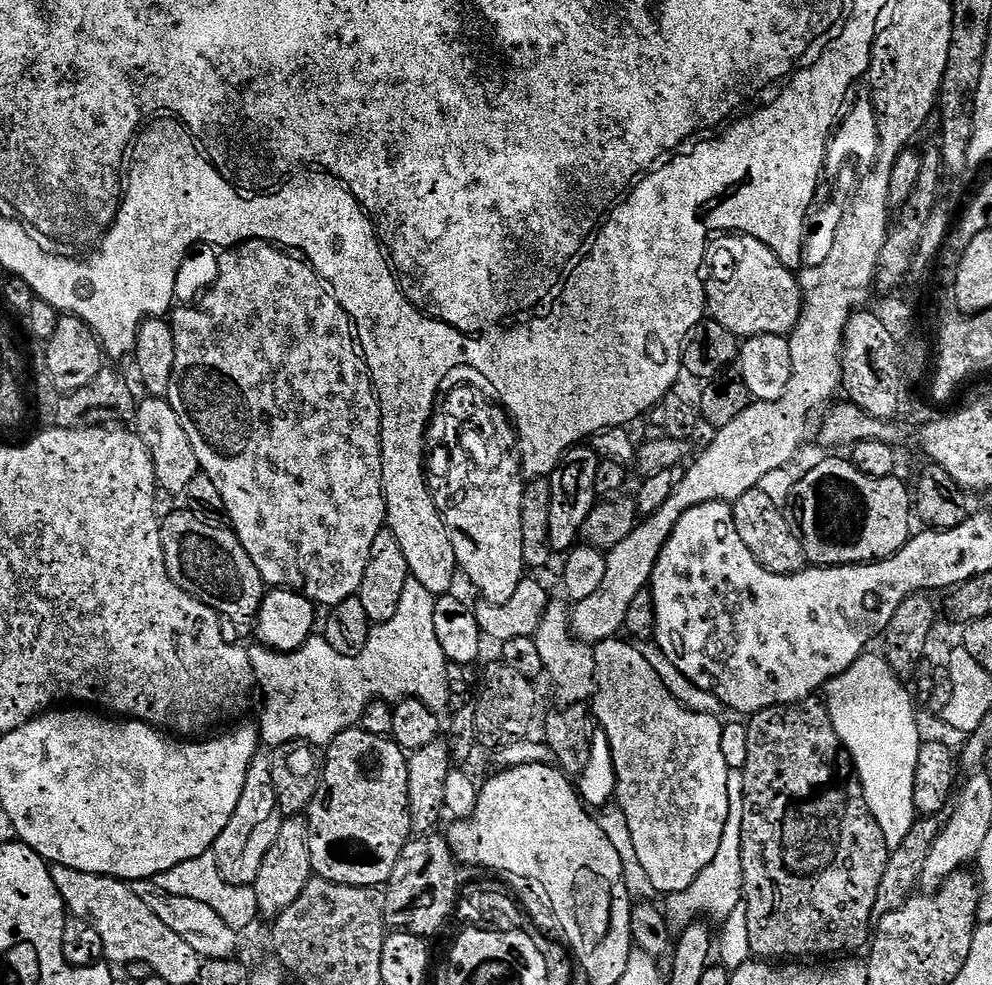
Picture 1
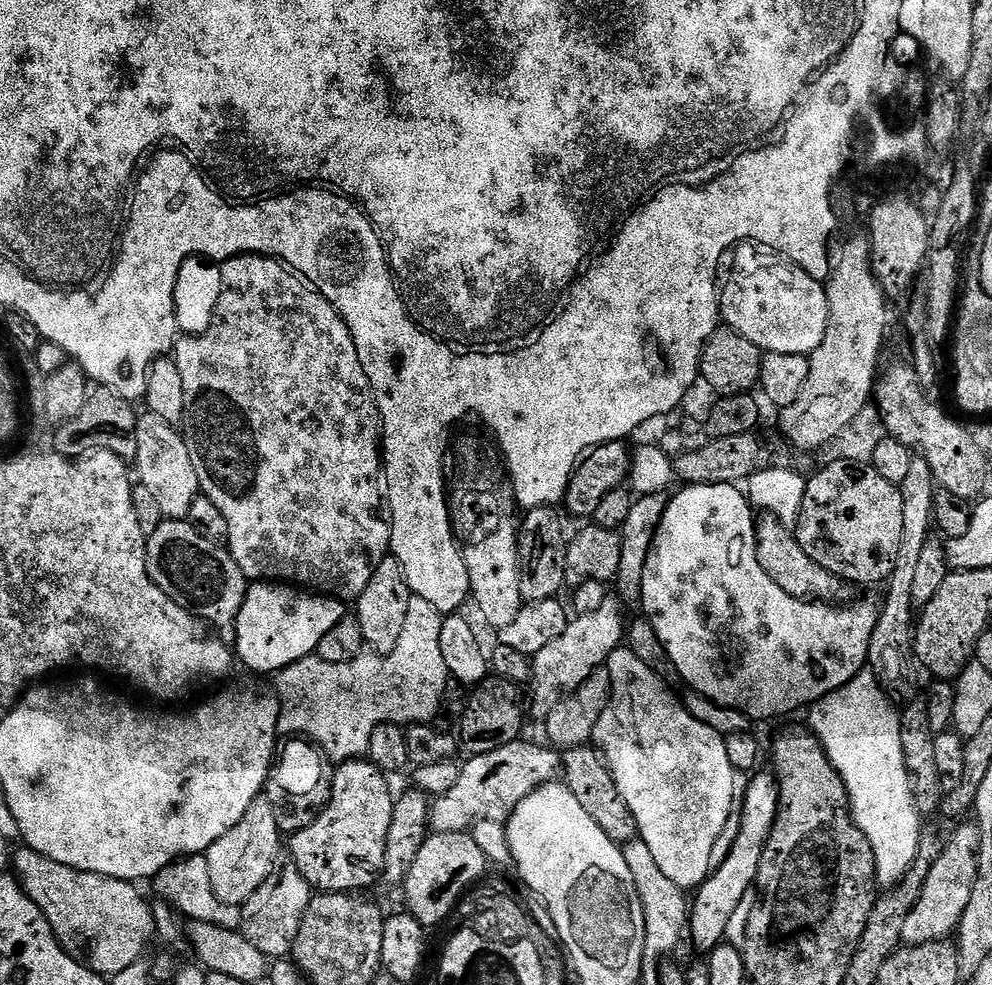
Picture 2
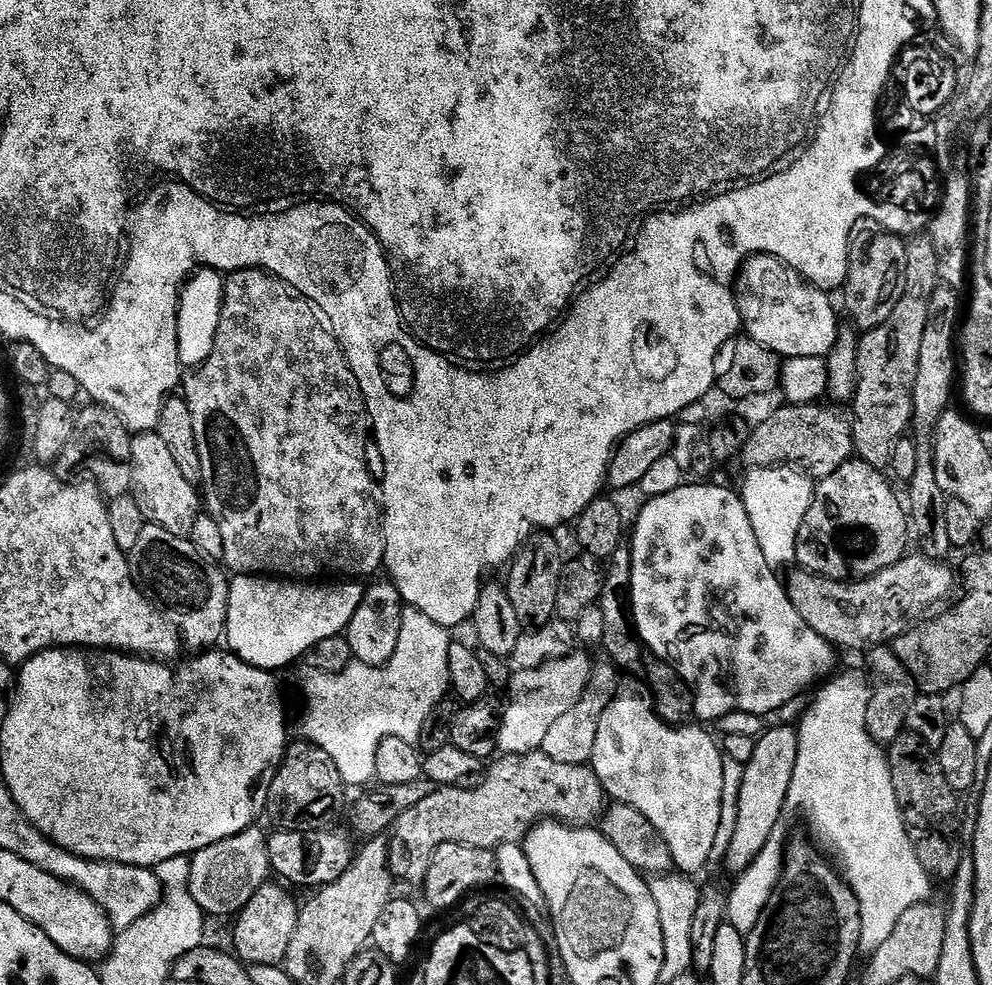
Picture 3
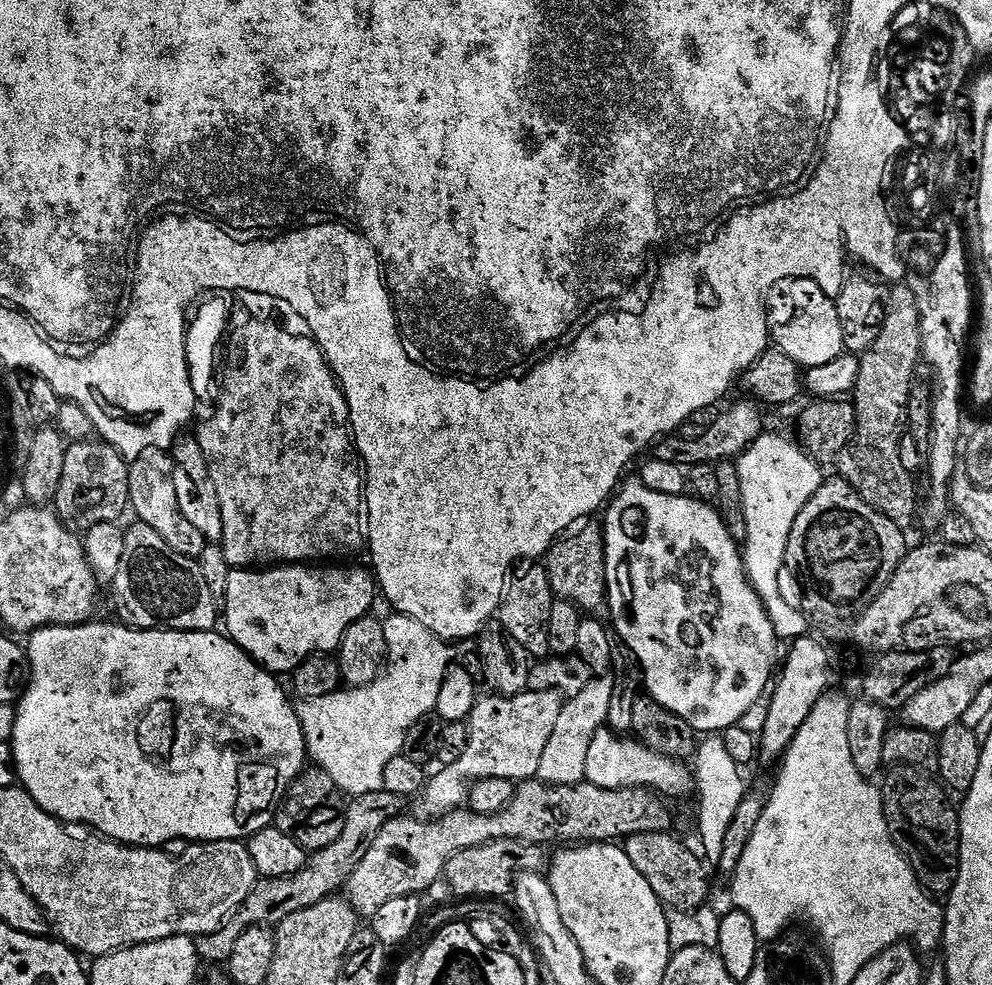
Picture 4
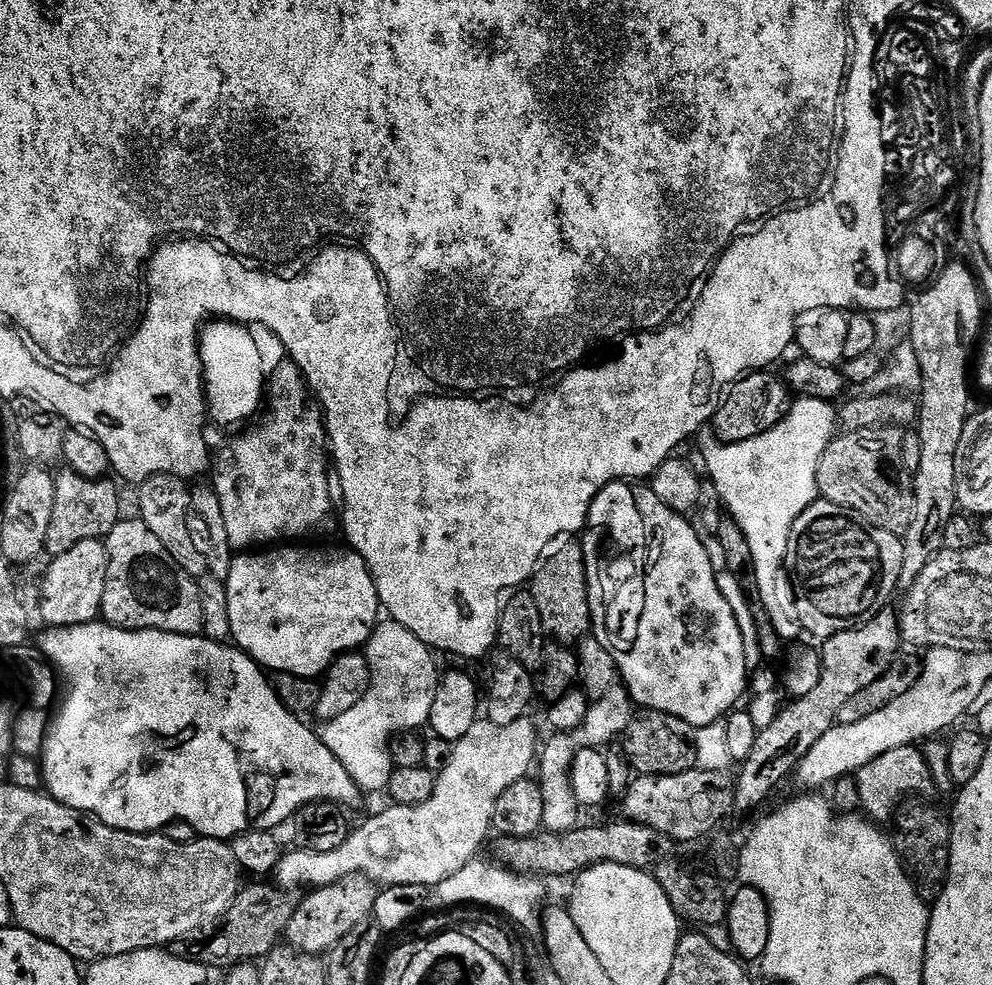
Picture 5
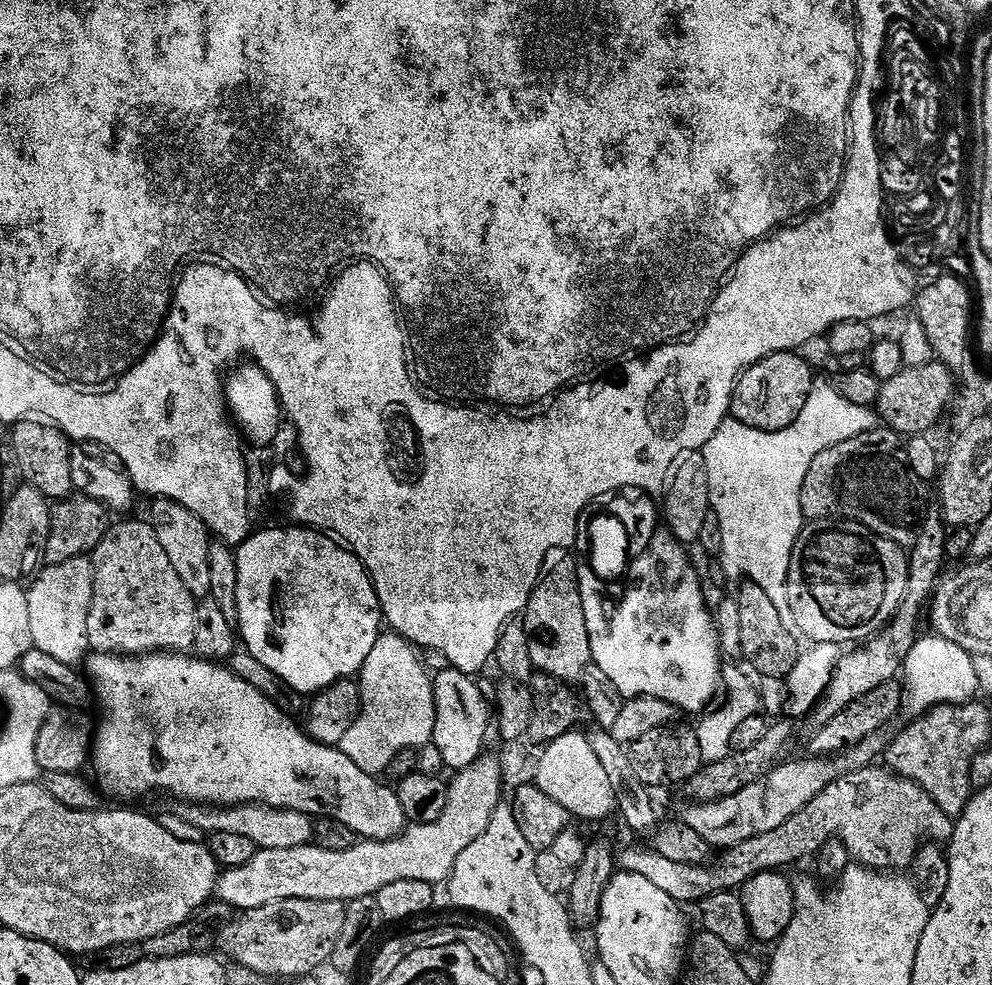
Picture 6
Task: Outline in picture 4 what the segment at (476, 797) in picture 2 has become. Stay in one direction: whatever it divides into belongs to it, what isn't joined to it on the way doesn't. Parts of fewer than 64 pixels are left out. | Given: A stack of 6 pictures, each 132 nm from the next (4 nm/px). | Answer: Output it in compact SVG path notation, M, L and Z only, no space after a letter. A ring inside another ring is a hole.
M533 778L517 783L510 806L493 816L483 816L471 810L457 810L447 812L439 818L415 820L409 814L401 814L386 822L386 826L382 826L382 834L374 838L374 846L366 850L366 858L358 862L358 870L354 870L354 874L348 879L346 896L361 917L370 918L394 898L427 893L428 888L445 875L448 860L456 852L470 850L474 846L482 846L495 840L521 840L541 846L568 846L573 842L623 842L634 834L669 831L673 826L672 808L668 804L671 803L651 788L603 788L587 782L546 784L539 778Z

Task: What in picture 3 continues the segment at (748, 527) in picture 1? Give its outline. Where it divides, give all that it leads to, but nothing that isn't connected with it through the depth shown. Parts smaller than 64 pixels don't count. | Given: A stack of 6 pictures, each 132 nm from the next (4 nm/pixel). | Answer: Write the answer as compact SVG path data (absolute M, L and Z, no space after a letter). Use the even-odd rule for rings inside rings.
M908 554L894 566L855 582L828 580L803 570L789 571L786 587L794 610L802 614L802 622L806 622L814 634L822 634L822 638L840 650L868 650L875 645L887 645L897 640L917 622L923 621L935 604L942 603L955 588L957 591L957 573L955 576L948 566L927 556Z

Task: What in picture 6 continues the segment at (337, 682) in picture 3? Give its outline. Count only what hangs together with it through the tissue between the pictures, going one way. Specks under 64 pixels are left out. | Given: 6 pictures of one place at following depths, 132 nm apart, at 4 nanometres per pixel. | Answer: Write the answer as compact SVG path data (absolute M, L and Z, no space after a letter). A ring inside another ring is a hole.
M382 634L358 673L360 712L338 747L366 774L379 777L387 773L394 754L407 748L419 750L432 742L436 717L434 676L419 655L423 656L404 637Z

